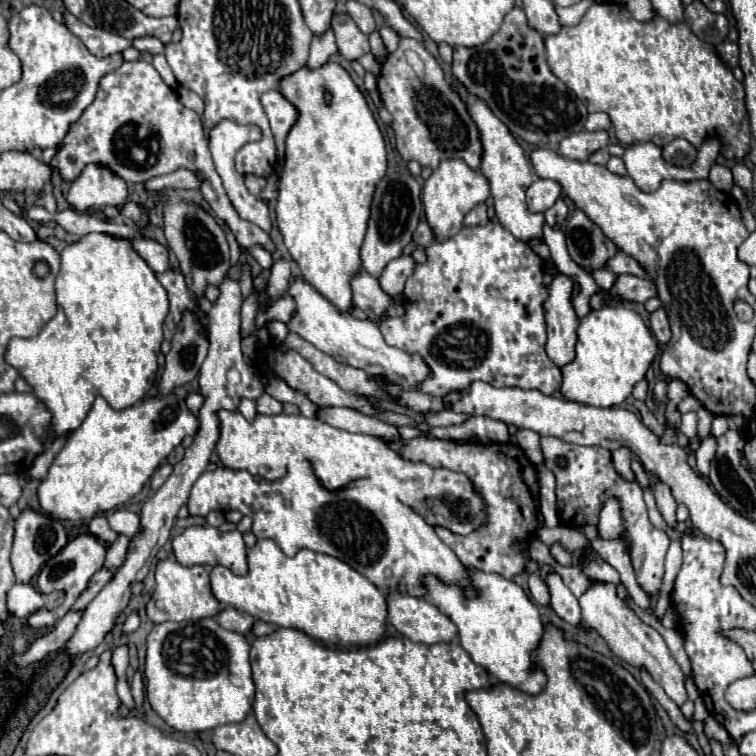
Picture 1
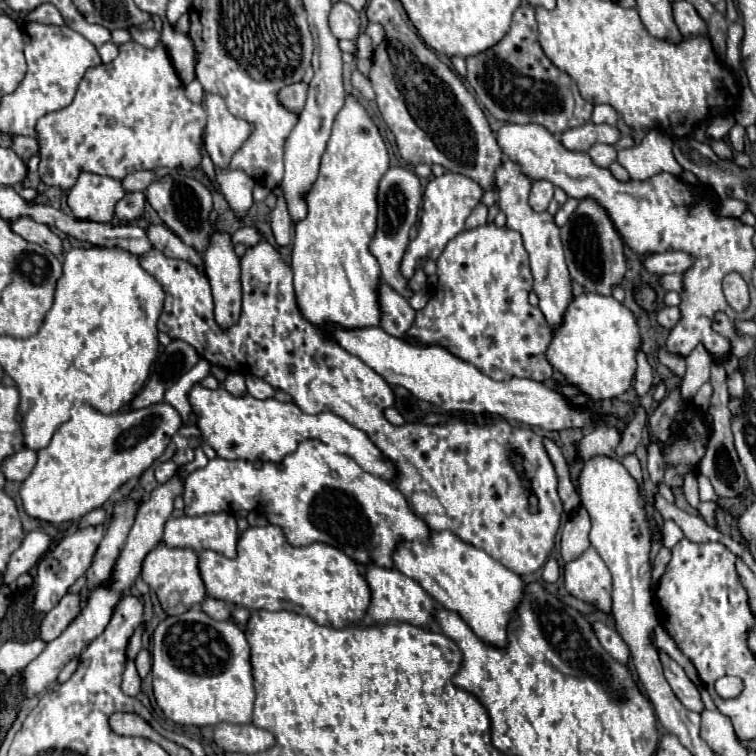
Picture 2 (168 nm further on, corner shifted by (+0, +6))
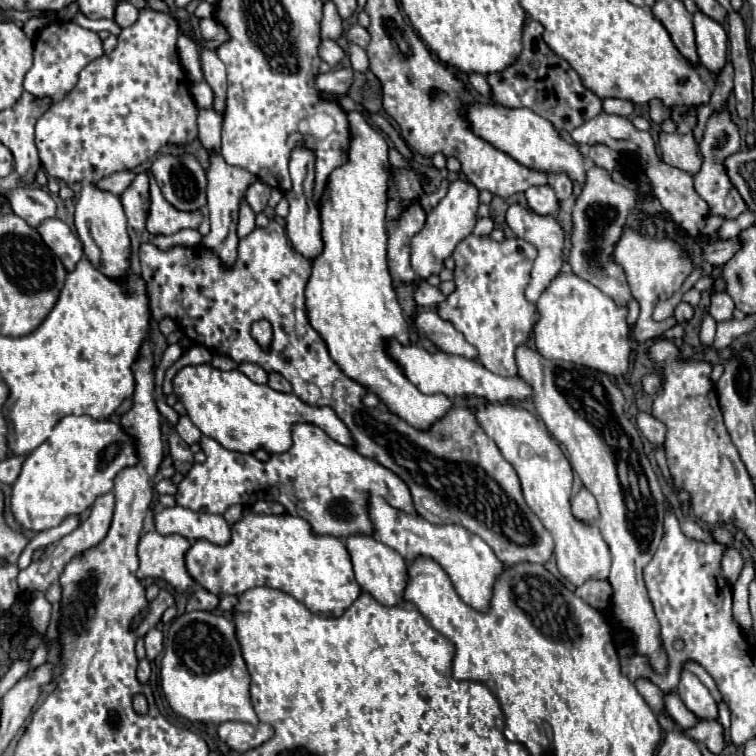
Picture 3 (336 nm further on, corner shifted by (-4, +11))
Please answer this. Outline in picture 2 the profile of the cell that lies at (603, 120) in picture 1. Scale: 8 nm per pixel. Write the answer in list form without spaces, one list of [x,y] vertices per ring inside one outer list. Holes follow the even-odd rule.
[[[595,105],[593,117],[591,117],[593,123],[609,123],[609,125],[615,125],[617,119],[619,119],[619,115],[617,115],[617,111],[611,105]]]

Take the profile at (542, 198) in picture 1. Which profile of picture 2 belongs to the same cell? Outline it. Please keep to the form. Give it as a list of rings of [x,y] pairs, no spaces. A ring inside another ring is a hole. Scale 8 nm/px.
[[[533,181],[531,193],[529,193],[531,209],[541,213],[541,211],[547,209],[551,199],[553,199],[553,183],[549,183],[549,181]]]

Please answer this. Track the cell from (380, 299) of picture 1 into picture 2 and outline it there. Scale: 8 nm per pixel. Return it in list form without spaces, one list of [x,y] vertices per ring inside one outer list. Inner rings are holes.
[[[381,283],[379,285],[379,303],[381,303],[381,311],[383,311],[381,327],[397,339],[419,345],[413,337],[407,337],[407,329],[411,329],[411,325],[415,321],[415,309],[409,305],[409,301],[403,295],[399,295],[397,291],[393,291],[387,283]]]

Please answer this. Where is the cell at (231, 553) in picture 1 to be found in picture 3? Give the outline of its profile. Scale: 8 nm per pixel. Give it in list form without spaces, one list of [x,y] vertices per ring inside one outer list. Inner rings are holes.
[[[183,506],[165,508],[155,514],[155,528],[159,534],[181,534],[189,542],[209,540],[213,544],[231,542],[231,526],[221,514],[199,514]]]

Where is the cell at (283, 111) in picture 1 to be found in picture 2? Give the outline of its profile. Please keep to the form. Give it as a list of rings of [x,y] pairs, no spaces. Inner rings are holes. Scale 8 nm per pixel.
[[[293,83],[293,85],[287,85],[279,91],[279,101],[289,107],[291,111],[299,113],[305,105],[305,99],[307,99],[307,89],[309,85],[307,83]]]

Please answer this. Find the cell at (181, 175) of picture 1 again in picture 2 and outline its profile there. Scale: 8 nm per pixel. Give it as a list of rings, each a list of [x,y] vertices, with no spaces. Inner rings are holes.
[[[139,171],[139,173],[127,175],[127,177],[121,181],[121,185],[123,185],[125,191],[145,191],[147,185],[149,185],[151,181],[155,181],[155,179],[157,179],[157,175],[155,175],[153,171]]]

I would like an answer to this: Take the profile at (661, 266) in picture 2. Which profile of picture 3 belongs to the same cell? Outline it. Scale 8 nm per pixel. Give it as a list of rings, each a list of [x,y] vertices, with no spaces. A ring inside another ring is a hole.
[[[735,238],[731,240],[723,240],[723,242],[715,242],[715,244],[707,244],[701,248],[701,256],[705,262],[713,264],[713,266],[721,266],[725,264],[735,252],[739,250],[739,242]]]

